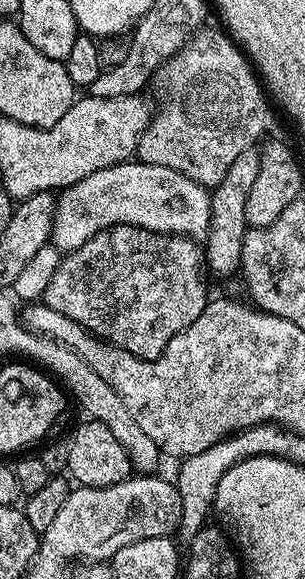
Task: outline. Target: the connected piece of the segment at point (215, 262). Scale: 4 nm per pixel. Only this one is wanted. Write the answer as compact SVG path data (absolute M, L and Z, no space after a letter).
M257 146L244 149L244 153L238 154L236 161L232 161L228 173L224 173L224 181L217 183L210 191L210 228L204 236L204 263L209 274L211 271L214 275L230 275L241 268L244 237L248 230L246 202L256 181L259 154Z

